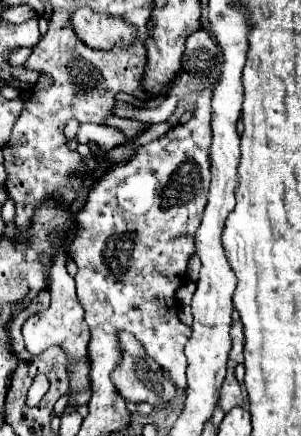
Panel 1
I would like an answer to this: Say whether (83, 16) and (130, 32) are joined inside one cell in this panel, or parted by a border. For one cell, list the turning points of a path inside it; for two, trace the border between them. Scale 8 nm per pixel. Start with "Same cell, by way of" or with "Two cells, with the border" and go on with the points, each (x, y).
Same cell, by way of (81, 23)

